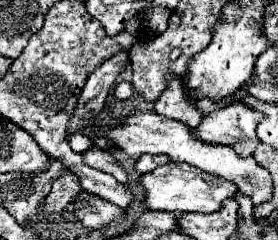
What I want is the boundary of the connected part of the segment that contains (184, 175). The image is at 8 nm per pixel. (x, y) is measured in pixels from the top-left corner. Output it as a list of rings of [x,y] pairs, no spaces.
[[[169,162],[165,166],[155,168],[139,176],[139,184],[145,188],[143,206],[147,210],[165,210],[165,212],[217,212],[225,198],[235,194],[235,184],[231,180],[219,180],[219,176],[211,176],[207,172],[199,172],[199,168],[191,168],[189,164]]]

